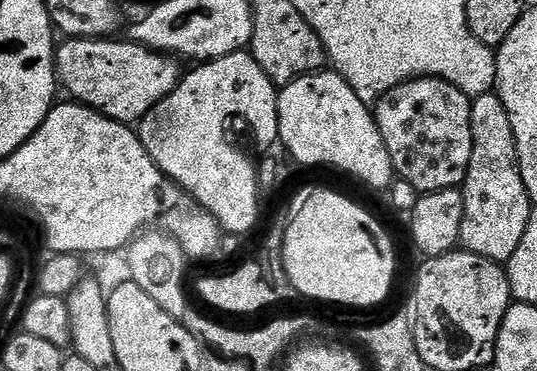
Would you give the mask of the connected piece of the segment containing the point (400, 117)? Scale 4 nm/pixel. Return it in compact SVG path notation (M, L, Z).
M411 79L390 89L374 105L392 170L418 193L459 188L470 169L472 100L441 79Z

